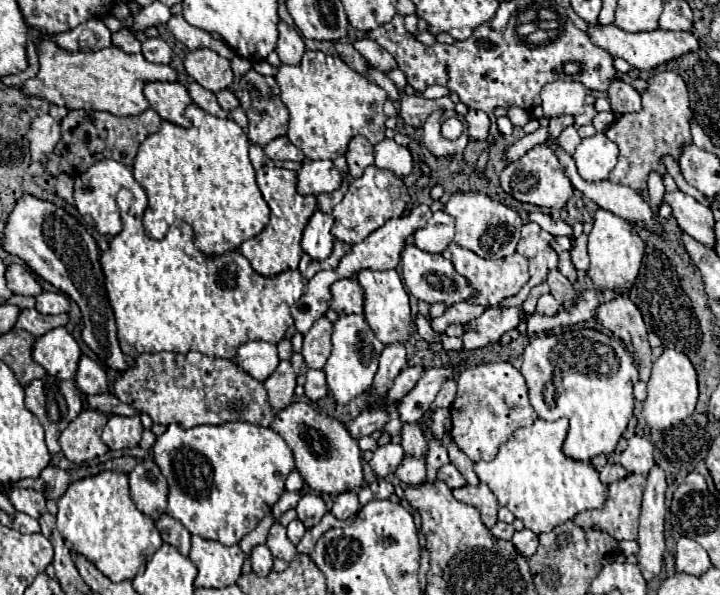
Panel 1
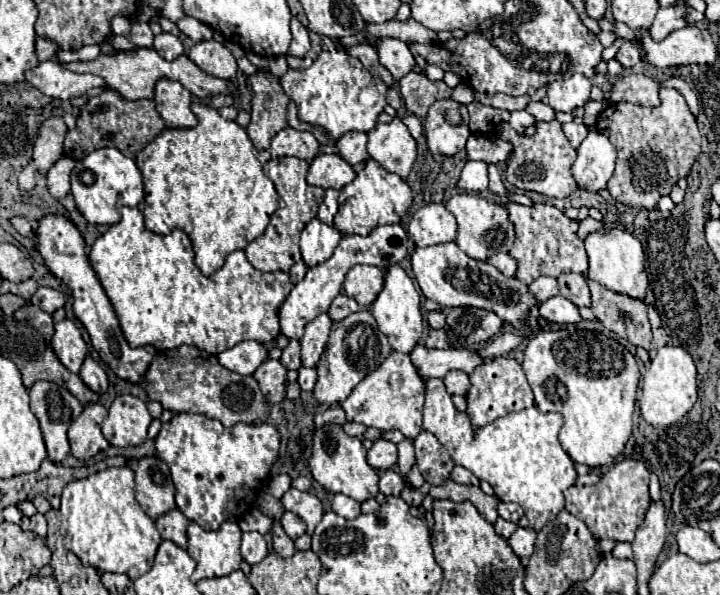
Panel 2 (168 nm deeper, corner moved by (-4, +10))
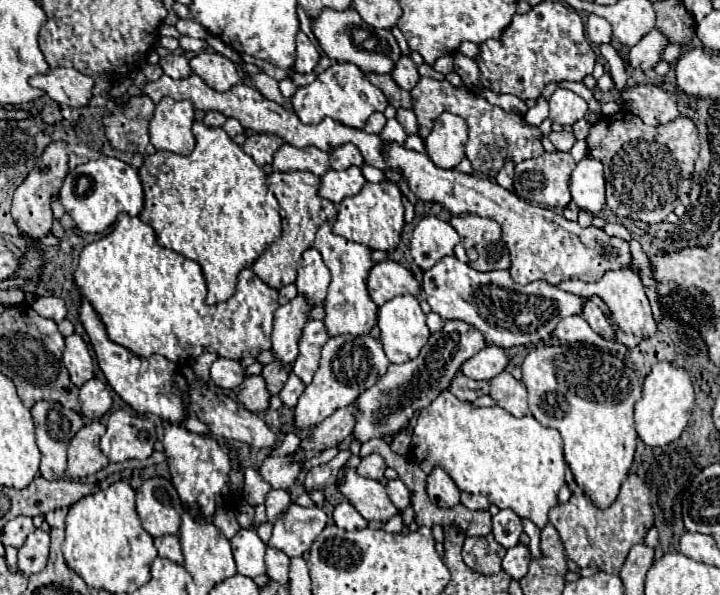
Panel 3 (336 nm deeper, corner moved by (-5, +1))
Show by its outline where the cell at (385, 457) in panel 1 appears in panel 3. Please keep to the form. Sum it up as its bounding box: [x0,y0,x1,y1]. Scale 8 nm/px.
[357,453,387,481]

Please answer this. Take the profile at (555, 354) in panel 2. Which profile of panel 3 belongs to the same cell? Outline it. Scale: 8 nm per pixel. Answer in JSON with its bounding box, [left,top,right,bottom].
[521,345,641,507]

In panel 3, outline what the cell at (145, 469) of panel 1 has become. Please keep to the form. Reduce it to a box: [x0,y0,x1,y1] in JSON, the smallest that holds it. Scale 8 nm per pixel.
[137,477,183,537]

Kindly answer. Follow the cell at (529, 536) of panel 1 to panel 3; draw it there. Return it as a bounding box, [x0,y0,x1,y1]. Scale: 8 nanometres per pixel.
[503,543,531,579]

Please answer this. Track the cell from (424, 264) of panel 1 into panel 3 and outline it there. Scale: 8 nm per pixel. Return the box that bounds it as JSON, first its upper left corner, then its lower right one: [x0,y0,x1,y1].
[421,255,583,347]

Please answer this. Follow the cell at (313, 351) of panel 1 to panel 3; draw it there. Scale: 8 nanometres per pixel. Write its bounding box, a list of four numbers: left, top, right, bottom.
[293,321,329,385]

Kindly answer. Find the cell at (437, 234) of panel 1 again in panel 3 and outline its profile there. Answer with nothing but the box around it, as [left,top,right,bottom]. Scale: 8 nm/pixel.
[409,217,459,271]

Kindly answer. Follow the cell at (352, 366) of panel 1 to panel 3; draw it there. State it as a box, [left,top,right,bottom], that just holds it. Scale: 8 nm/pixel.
[295,335,391,427]

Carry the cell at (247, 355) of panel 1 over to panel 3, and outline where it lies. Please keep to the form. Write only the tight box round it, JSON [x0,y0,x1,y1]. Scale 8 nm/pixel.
[211,359,245,389]

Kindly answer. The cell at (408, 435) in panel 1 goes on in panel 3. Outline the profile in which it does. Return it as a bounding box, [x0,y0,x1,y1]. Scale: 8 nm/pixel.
[427,465,459,507]

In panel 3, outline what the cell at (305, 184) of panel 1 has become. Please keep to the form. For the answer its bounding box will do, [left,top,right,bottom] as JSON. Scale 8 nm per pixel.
[319,167,365,205]

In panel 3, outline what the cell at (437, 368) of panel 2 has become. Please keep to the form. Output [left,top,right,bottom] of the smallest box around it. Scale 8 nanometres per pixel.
[461,345,507,379]

